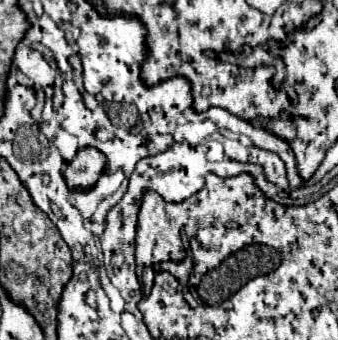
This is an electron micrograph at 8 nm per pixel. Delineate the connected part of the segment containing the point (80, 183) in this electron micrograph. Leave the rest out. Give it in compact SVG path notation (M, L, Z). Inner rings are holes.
M83 147L69 163L65 163L63 177L69 189L89 191L97 185L97 179L101 177L103 169L105 169L105 155L95 147Z

